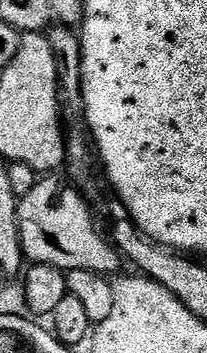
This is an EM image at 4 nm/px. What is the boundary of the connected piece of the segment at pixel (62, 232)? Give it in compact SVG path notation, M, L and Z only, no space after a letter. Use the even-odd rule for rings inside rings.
M60 176L41 177L34 188L19 199L16 223L25 259L32 264L57 266L65 272L89 270L105 276L119 275L122 255L105 235L103 238L96 231L96 222L92 219L93 207L75 186L63 177L56 177Z

